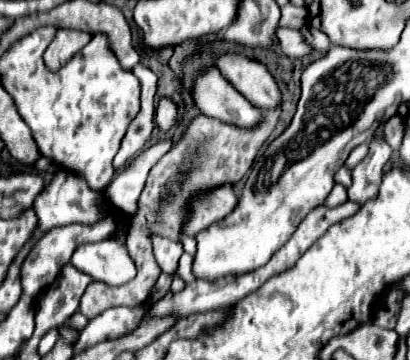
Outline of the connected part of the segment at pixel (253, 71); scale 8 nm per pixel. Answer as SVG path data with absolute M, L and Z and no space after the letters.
M222 54L216 58L216 64L232 86L254 106L262 110L276 110L282 104L282 92L276 80L260 62L236 54Z

